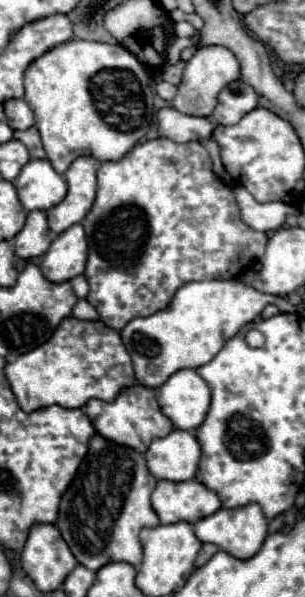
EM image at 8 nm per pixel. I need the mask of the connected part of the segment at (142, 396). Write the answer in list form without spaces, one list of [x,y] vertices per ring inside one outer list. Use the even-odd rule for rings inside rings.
[[[133,384],[131,388],[123,388],[115,402],[103,402],[103,400],[89,400],[85,406],[87,416],[91,418],[95,430],[107,438],[115,440],[117,444],[131,446],[135,450],[145,450],[149,440],[155,436],[167,436],[173,430],[171,420],[163,416],[159,404],[157,404],[157,390],[143,388],[141,384]]]

